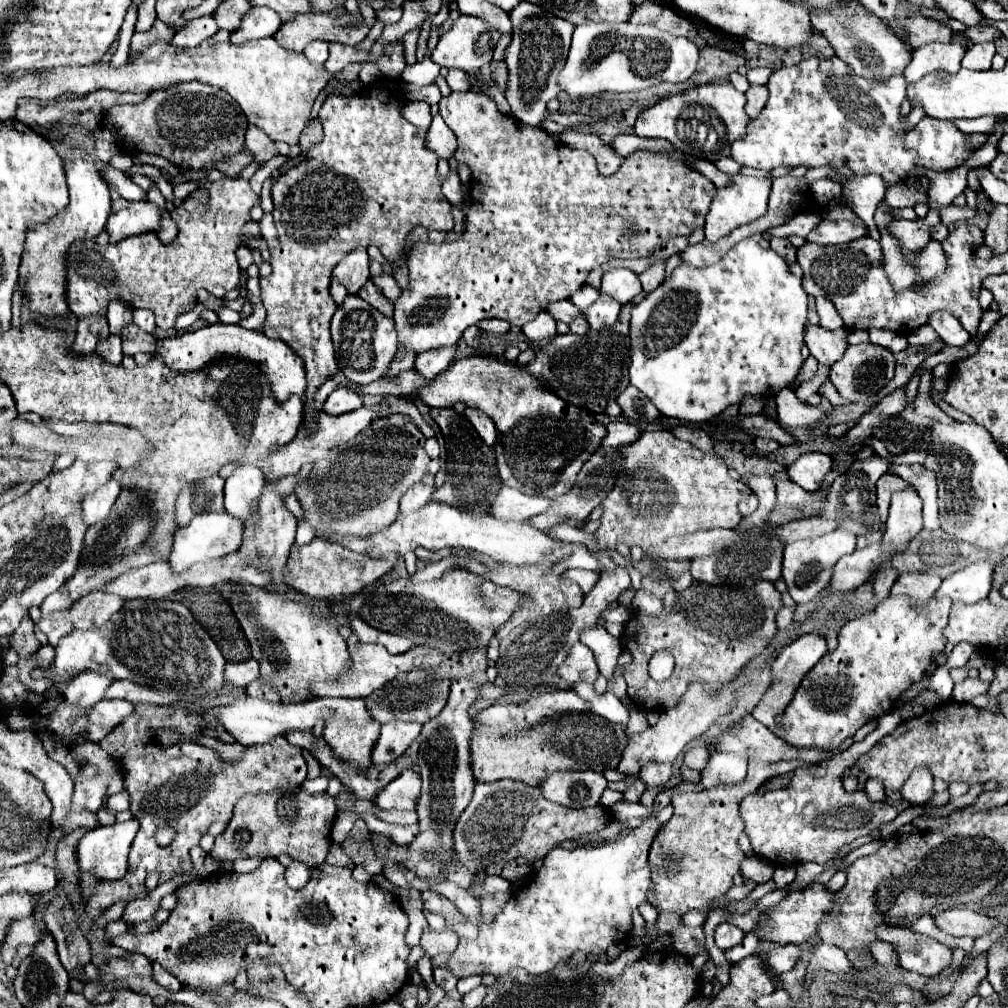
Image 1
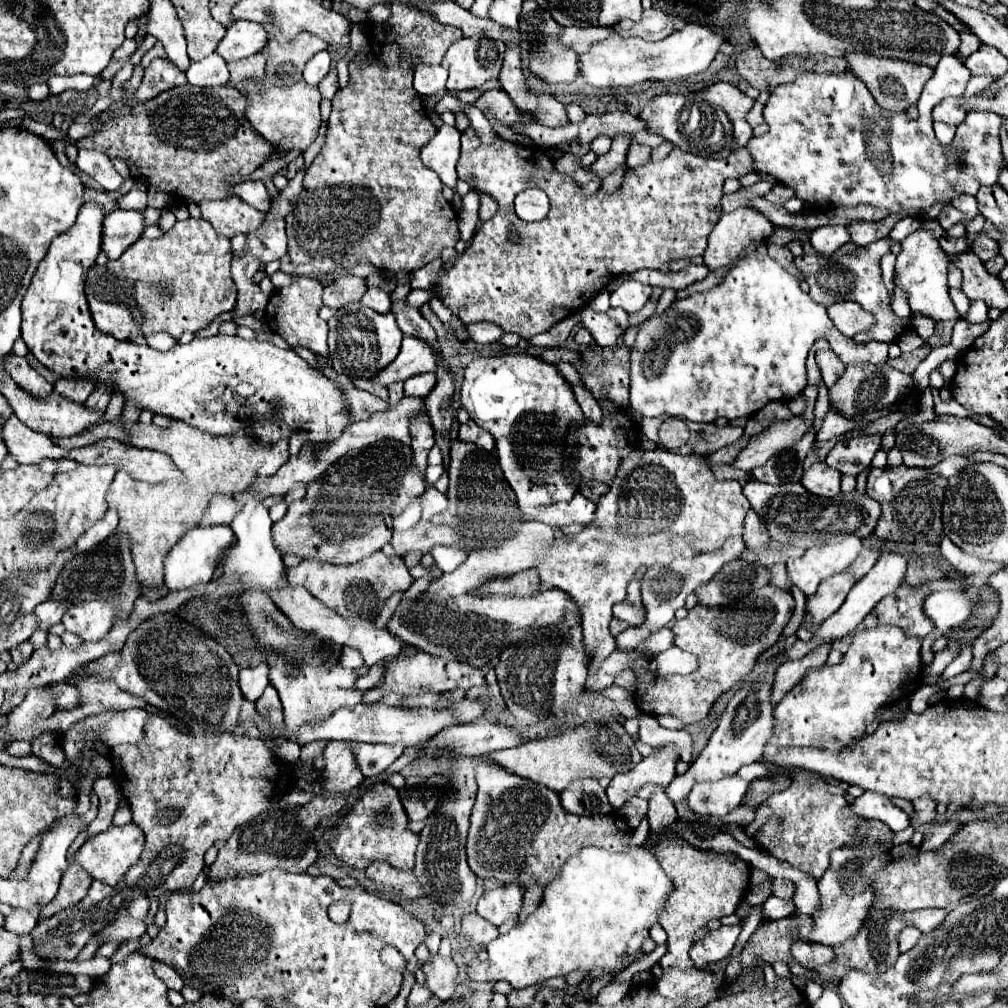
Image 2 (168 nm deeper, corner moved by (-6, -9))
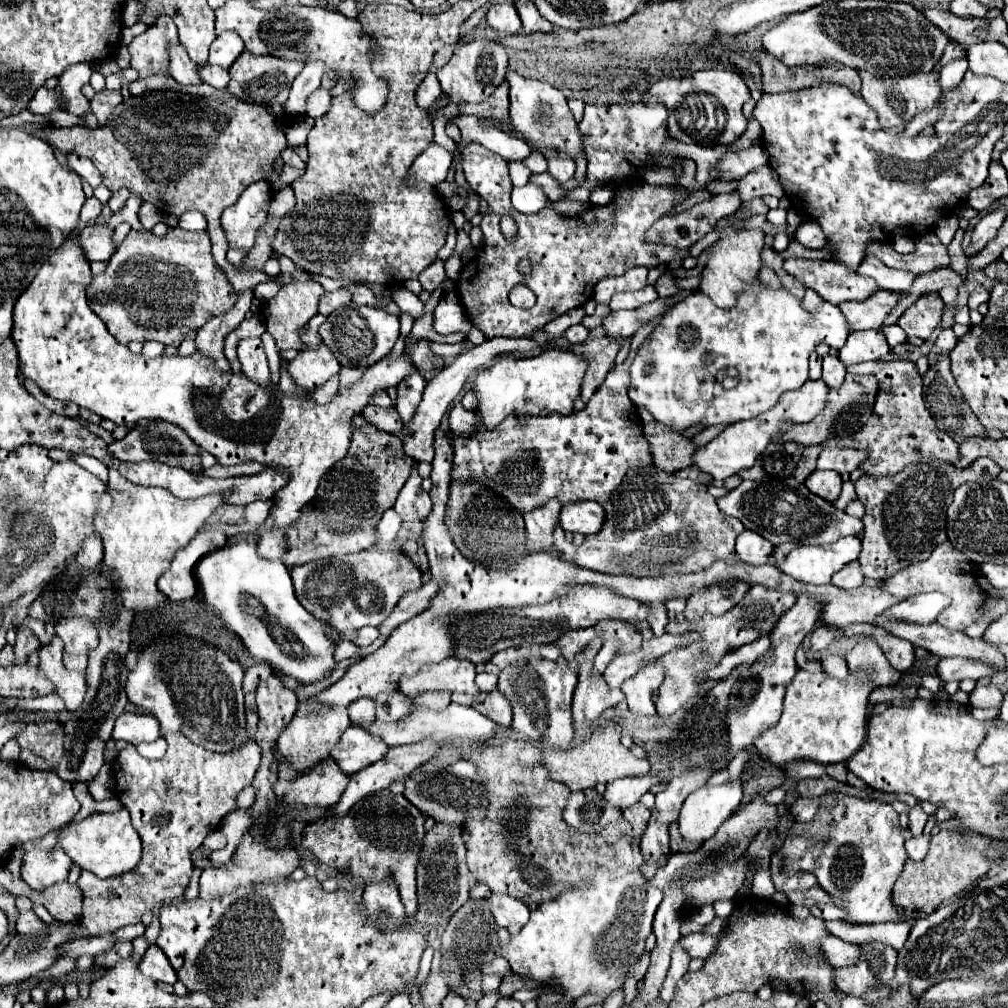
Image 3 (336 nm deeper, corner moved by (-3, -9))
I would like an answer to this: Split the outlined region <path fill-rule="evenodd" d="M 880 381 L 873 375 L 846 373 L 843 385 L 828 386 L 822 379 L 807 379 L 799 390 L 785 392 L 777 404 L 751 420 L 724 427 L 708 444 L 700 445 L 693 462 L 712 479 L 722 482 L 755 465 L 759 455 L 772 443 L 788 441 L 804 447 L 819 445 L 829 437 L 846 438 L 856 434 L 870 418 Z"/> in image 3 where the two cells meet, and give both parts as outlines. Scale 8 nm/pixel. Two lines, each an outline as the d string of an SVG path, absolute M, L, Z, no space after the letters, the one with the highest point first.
M846 373L843 385L828 387L825 408L819 412L818 416L815 416L814 420L806 422L806 424L794 424L786 429L782 435L776 437L774 443L792 441L806 447L822 444L826 438L831 436L846 438L856 434L870 418L879 388L880 381L873 375Z
M807 379L799 390L785 392L781 395L778 403L767 412L751 420L743 420L724 427L724 430L708 444L700 445L699 451L693 456L693 462L701 471L712 475L712 479L720 482L742 470L751 468L765 448L774 443L776 437L782 435L786 429L794 424L811 422L815 416L818 416L819 412L825 408L828 387L822 379L815 381Z

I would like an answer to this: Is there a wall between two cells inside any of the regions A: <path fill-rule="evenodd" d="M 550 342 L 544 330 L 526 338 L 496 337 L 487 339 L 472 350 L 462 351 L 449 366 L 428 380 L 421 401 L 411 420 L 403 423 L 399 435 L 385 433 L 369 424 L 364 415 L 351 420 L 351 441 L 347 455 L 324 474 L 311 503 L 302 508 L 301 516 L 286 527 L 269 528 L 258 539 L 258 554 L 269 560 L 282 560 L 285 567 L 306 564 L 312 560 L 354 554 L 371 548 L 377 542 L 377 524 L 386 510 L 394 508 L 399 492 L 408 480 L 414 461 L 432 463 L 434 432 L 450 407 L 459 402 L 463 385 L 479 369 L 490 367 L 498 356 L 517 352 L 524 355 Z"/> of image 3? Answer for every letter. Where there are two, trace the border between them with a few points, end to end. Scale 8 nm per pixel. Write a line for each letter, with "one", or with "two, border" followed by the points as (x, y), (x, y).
A: two, border (398, 435), (397, 437), (402, 444), (402, 449), (414, 460)

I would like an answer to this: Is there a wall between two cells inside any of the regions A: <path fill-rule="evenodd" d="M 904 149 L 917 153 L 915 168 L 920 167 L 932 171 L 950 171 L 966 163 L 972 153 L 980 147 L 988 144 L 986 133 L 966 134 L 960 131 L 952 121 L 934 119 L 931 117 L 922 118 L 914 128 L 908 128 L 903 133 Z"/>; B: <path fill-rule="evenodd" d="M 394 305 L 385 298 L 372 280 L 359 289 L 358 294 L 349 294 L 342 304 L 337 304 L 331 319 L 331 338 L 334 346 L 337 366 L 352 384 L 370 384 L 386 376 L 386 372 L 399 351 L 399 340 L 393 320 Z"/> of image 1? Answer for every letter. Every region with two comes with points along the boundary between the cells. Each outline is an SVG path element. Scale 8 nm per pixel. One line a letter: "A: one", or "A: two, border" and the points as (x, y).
A: one
B: two, border (357, 296), (371, 304), (381, 314), (392, 318)

